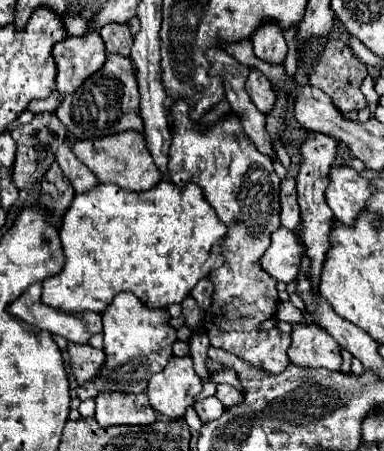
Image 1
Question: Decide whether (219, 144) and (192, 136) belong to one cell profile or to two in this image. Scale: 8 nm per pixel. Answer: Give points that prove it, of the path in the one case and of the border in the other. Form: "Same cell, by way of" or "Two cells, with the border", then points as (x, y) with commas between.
Same cell, by way of (205, 143)

